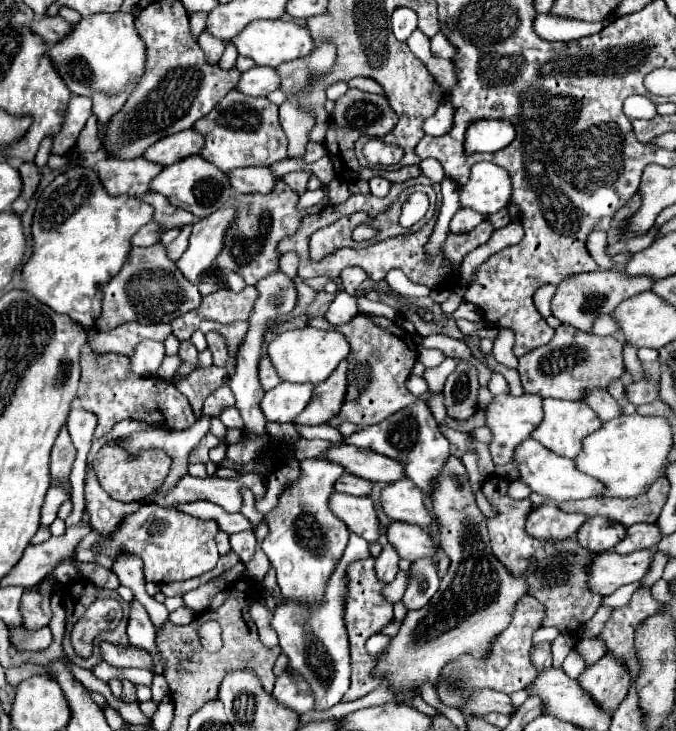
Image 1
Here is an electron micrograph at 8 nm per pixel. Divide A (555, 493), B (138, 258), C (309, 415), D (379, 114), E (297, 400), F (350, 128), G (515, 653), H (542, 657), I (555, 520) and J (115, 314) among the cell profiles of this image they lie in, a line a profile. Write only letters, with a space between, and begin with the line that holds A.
A
B J
C
D F
E
G
H
I

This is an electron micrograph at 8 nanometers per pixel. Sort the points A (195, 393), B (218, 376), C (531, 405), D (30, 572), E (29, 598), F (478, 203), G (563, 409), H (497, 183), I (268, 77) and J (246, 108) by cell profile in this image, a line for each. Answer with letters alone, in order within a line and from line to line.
A B
C
D
E
F H
G
I
J

